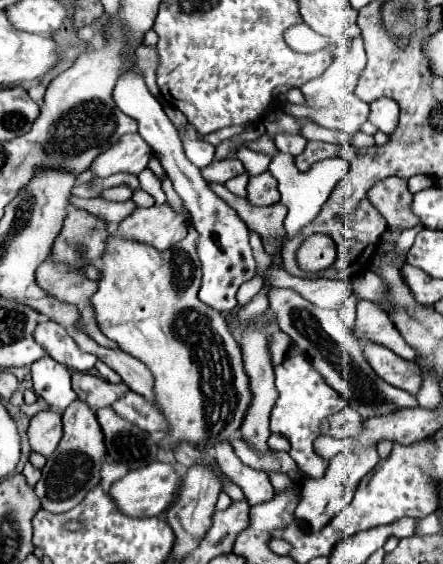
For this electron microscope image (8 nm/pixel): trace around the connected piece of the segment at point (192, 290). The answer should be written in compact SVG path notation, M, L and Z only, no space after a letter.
M195 228L189 230L185 240L176 244L176 248L183 252L159 252L149 244L109 234L101 256L103 266L99 288L91 296L91 306L95 308L95 320L101 332L115 340L123 352L139 358L151 370L155 378L155 400L169 422L169 432L161 440L161 446L169 448L171 442L195 442L213 450L217 442L229 440L229 436L241 426L247 404L251 402L251 392L249 378L243 372L241 348L229 334L223 316L197 298L201 264L195 242Z

